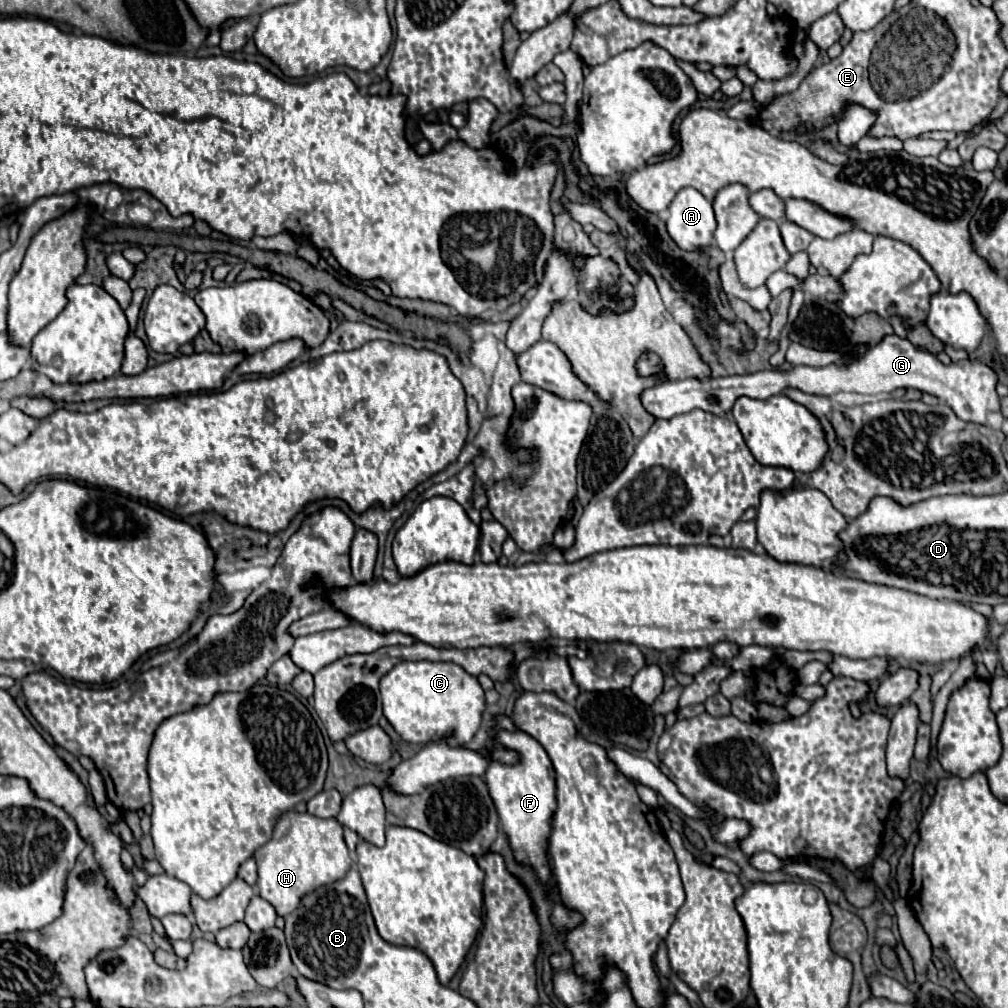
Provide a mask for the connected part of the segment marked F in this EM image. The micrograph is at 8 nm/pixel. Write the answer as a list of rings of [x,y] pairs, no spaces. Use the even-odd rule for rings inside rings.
[[[496,731],[492,735],[492,741],[510,741],[510,749],[520,755],[520,761],[514,765],[506,765],[500,761],[490,761],[484,781],[488,785],[490,797],[498,809],[500,825],[504,833],[508,835],[510,847],[516,853],[516,861],[530,863],[536,873],[540,875],[540,881],[548,881],[552,873],[552,865],[546,863],[546,847],[548,847],[548,835],[550,835],[550,819],[556,807],[554,797],[554,769],[548,753],[544,747],[524,731]]]

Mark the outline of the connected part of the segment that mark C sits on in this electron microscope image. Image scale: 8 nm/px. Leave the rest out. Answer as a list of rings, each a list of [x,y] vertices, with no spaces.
[[[402,661],[396,665],[384,679],[380,681],[380,691],[384,697],[384,715],[390,721],[390,725],[396,729],[396,733],[408,741],[408,743],[434,743],[434,739],[444,739],[452,747],[466,745],[472,741],[474,733],[478,731],[482,723],[484,713],[484,691],[478,683],[478,679],[470,673],[466,673],[456,663],[432,663],[432,661]]]

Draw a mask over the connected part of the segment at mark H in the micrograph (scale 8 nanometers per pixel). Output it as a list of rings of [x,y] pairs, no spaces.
[[[288,811],[278,819],[272,839],[254,853],[254,859],[258,863],[256,891],[280,917],[290,915],[304,895],[342,879],[352,865],[342,839],[342,825],[336,819],[320,819],[296,811]]]

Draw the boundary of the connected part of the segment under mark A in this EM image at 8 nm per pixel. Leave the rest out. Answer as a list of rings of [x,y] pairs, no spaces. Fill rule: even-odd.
[[[692,187],[680,189],[668,211],[670,217],[666,221],[666,227],[678,247],[692,251],[712,243],[716,219],[712,203],[700,191]]]

